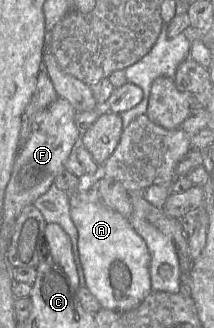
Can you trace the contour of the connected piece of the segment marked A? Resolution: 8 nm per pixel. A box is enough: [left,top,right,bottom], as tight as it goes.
[70,180,152,311]

